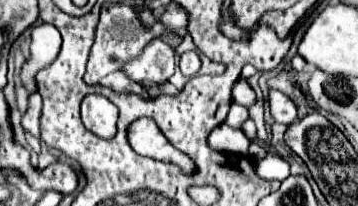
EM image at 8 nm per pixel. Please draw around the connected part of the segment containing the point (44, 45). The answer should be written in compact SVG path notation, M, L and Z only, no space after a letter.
M39 23L39 25L33 27L31 55L29 55L29 59L25 61L25 65L21 69L21 81L23 81L23 85L29 93L37 91L35 75L43 67L49 67L57 59L59 49L61 49L61 35L59 35L55 25Z

